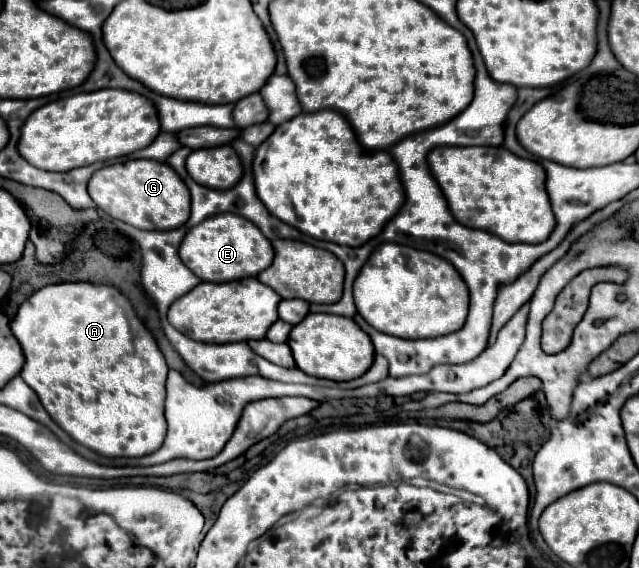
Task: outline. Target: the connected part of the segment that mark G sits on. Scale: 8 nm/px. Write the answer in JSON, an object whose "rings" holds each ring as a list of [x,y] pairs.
{"rings":[[[130,159],[98,169],[88,181],[88,193],[102,211],[136,229],[176,229],[190,217],[188,187],[170,165],[152,159]]]}

